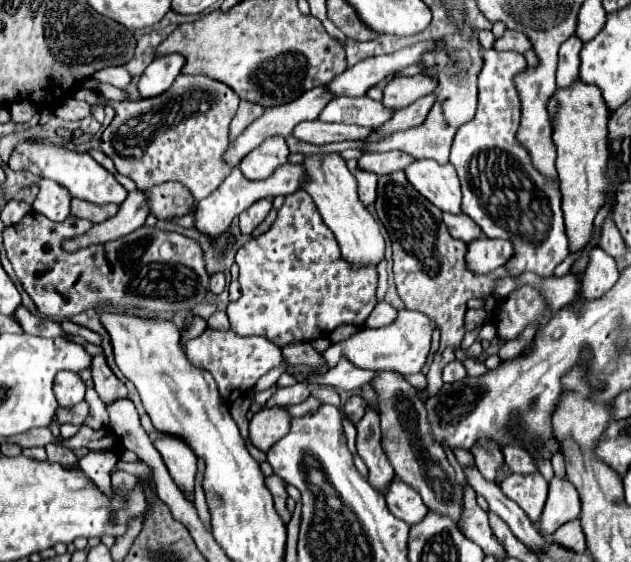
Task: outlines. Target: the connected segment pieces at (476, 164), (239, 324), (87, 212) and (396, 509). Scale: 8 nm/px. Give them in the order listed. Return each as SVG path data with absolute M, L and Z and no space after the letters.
M495 48L483 52L477 114L457 130L449 162L461 180L463 212L481 226L485 236L513 242L515 256L507 264L511 274L535 272L551 276L555 266L569 254L569 240L563 226L559 184L545 180L531 166L527 150L515 140L521 108L513 76L525 70L525 66L527 62L521 54L499 52Z
M297 190L289 194L283 206L277 212L277 220L273 226L251 238L237 250L235 262L239 264L239 284L241 284L241 298L227 306L227 316L231 322L231 330L239 336L263 336L277 346L287 346L291 342L311 342L315 338L309 336L329 336L335 328L343 324L361 324L367 320L371 310L377 304L377 270L351 270L343 258L339 258L339 244L335 236L323 220L305 190Z
M77 198L71 200L71 216L85 218L85 220L91 220L95 224L115 216L115 212L117 212L115 204L99 206L99 204L93 204L93 202L87 202L87 200L77 200Z
M397 478L389 486L389 492L385 494L385 502L387 502L391 514L397 516L399 520L407 522L409 526L419 524L429 512L427 506L423 504L423 500L419 498L419 494Z

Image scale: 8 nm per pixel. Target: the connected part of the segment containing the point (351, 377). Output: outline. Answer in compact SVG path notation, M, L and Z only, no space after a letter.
M341 356L337 366L331 368L323 378L315 380L315 384L333 386L337 390L357 390L357 388L365 386L374 377L375 371L357 368L345 356Z

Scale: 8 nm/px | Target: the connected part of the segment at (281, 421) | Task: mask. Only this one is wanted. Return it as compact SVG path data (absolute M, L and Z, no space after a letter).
M265 408L253 414L249 422L249 438L255 448L267 452L277 440L289 432L291 416L283 408Z

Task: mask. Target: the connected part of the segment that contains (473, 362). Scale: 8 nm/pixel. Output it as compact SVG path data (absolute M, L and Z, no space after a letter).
M465 358L465 360L463 360L463 366L467 368L467 374L469 374L469 376L481 376L481 374L487 370L485 364L479 362L477 358Z

